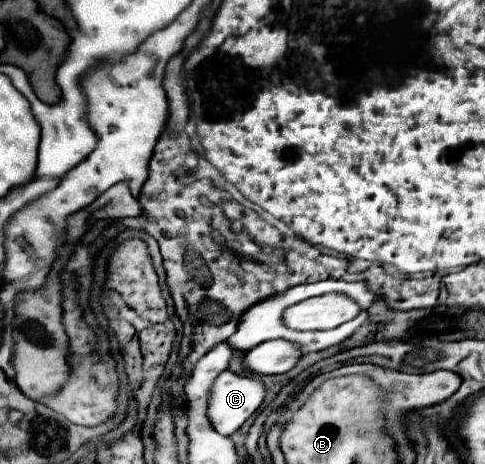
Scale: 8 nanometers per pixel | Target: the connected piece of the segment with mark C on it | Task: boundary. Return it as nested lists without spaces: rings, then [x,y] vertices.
[[[224,370],[212,384],[208,398],[208,420],[216,432],[234,434],[264,400],[264,386],[252,376]]]

